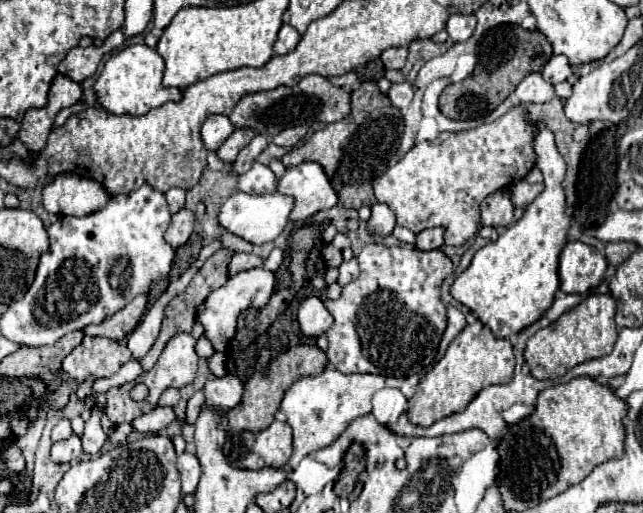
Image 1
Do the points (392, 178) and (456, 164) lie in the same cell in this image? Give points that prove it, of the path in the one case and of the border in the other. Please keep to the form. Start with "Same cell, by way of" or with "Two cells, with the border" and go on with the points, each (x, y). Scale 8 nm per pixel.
Same cell, by way of (425, 174)

